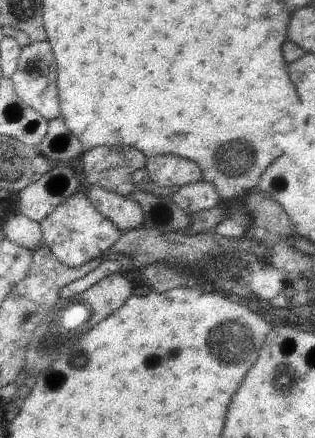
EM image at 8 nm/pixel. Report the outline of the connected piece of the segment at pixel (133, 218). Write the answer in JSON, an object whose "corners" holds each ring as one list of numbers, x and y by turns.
{"corners":[[91,187,86,194,95,210,111,220,119,232,137,230,144,226,143,209,131,196,109,192,101,187]]}

